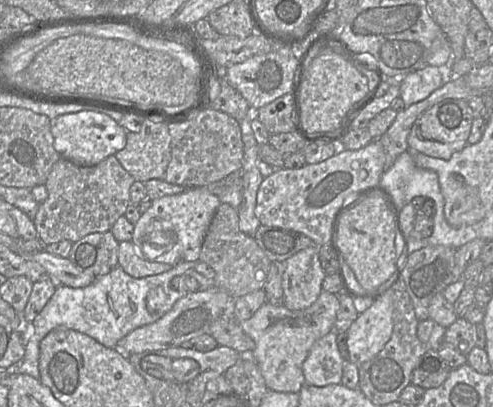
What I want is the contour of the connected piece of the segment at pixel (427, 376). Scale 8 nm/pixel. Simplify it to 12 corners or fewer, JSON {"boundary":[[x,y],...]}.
{"boundary":[[429,349],[414,369],[411,383],[424,389],[443,384],[451,370]]}

